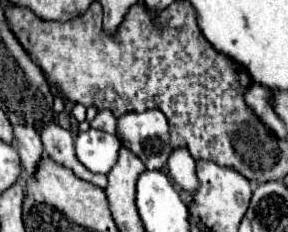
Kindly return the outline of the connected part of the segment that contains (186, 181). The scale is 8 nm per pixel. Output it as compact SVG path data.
M183 146L183 148L175 148L169 156L169 174L173 178L173 182L183 190L185 194L185 202L191 204L193 202L193 196L199 188L199 182L197 182L197 176L195 176L195 160L193 156L189 154L189 150Z

